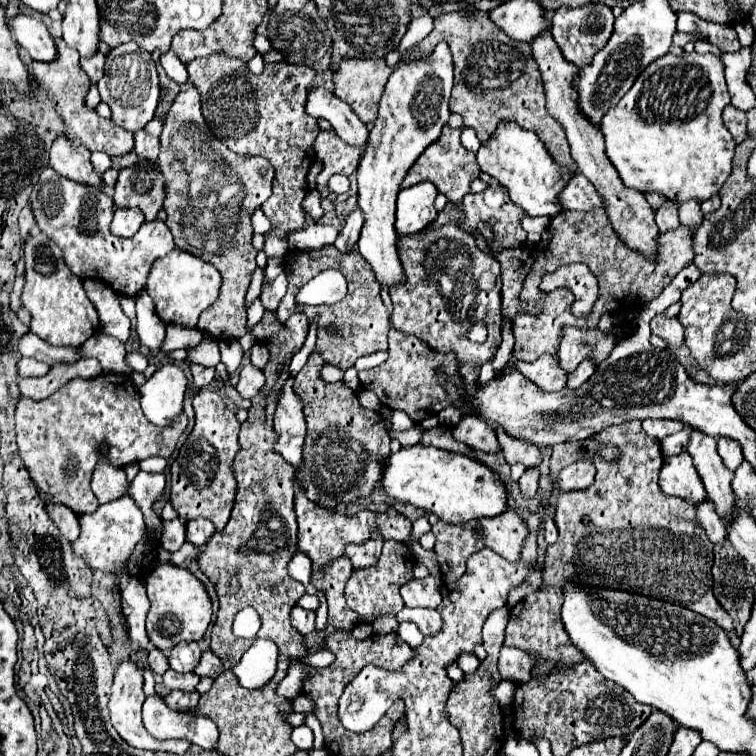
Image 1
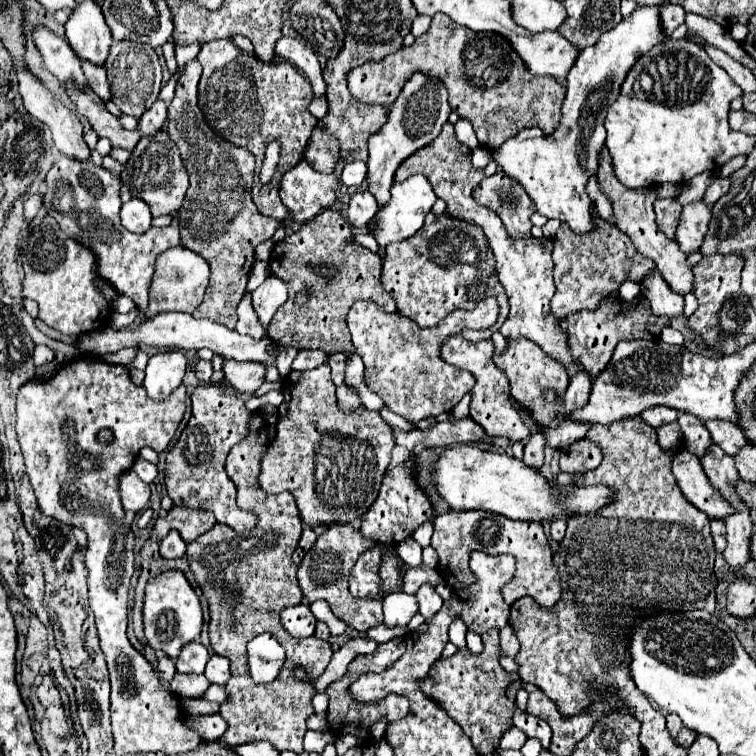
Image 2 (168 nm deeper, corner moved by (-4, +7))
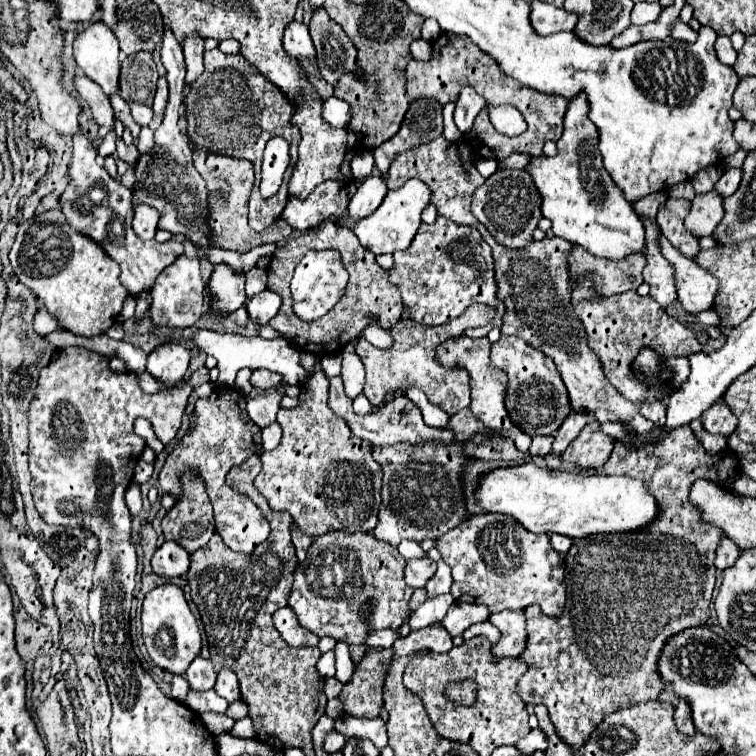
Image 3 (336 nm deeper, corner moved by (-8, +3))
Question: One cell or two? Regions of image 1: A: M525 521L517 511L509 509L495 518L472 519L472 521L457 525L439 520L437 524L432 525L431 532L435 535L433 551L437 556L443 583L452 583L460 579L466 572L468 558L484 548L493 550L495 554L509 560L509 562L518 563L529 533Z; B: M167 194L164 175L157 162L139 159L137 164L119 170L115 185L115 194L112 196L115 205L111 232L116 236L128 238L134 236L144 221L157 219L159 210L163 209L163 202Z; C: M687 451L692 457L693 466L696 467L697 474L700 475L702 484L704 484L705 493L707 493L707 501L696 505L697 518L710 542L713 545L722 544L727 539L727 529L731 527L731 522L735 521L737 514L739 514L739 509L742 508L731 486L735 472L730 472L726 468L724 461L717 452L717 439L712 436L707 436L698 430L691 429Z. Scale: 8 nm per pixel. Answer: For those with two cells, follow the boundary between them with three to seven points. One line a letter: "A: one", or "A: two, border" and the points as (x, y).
A: one
B: two, border (115, 207), (137, 207), (145, 220)
C: two, border (707, 501), (711, 503), (716, 515), (726, 529)

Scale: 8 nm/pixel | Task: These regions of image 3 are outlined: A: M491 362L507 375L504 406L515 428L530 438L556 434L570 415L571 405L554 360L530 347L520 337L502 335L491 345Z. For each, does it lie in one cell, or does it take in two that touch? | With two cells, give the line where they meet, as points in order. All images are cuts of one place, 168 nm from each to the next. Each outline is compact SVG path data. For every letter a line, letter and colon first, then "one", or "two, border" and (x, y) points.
A: one

